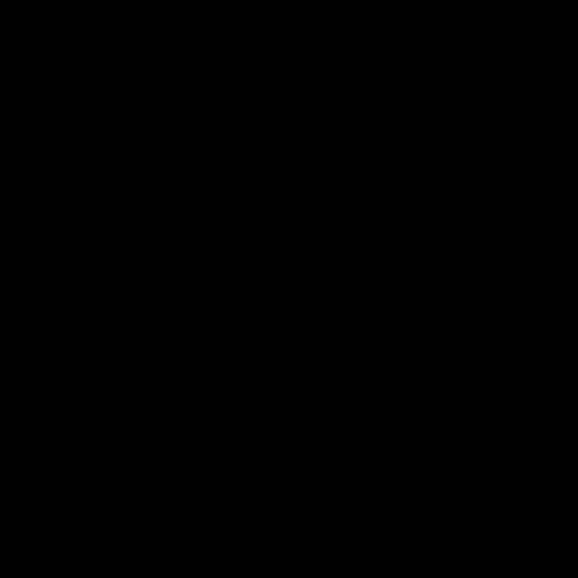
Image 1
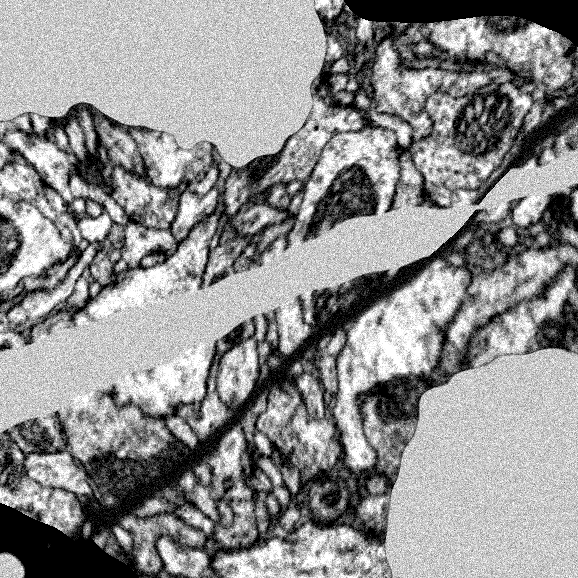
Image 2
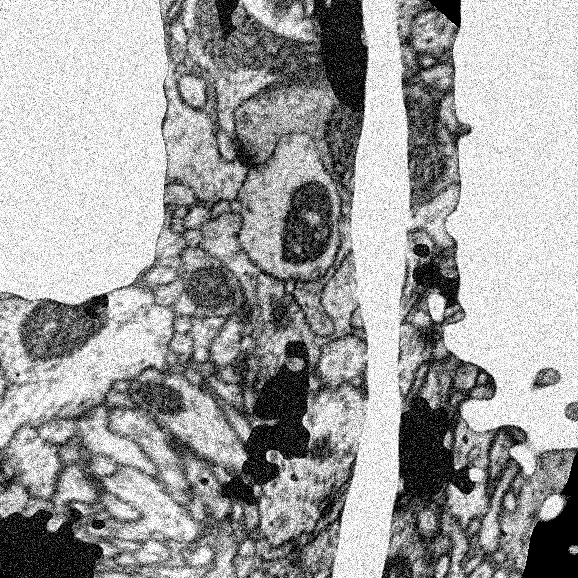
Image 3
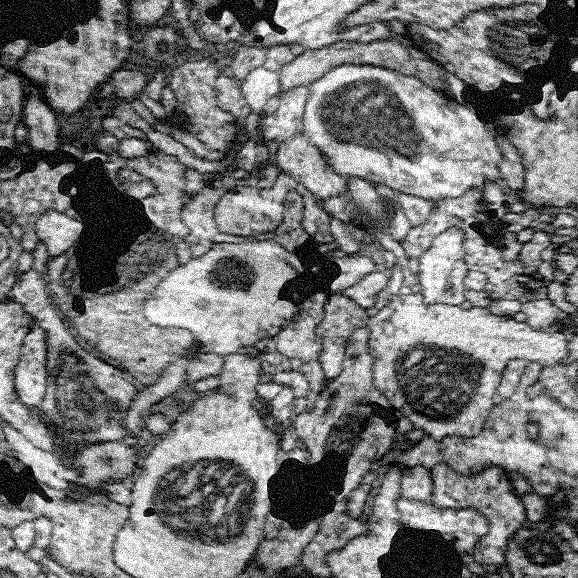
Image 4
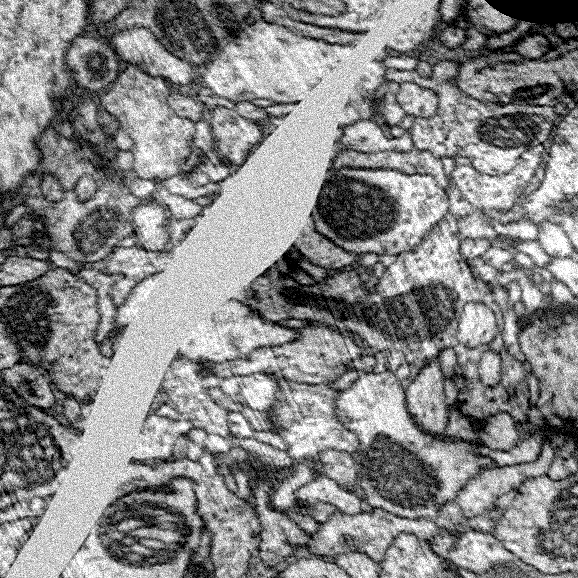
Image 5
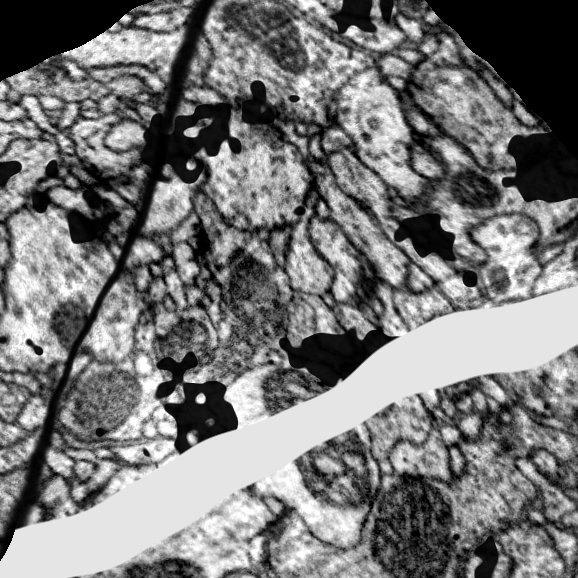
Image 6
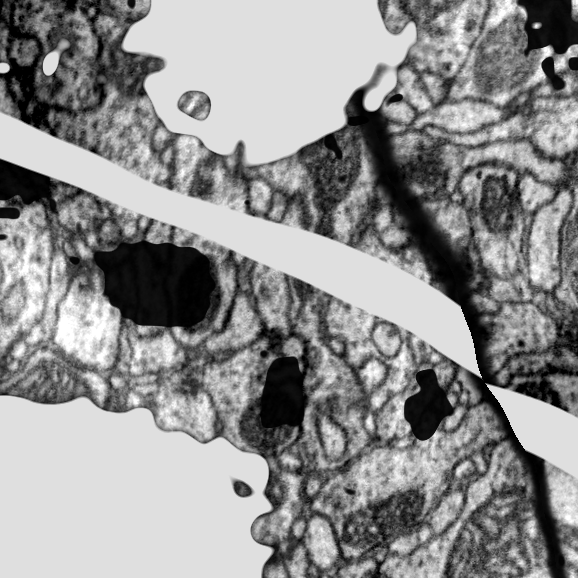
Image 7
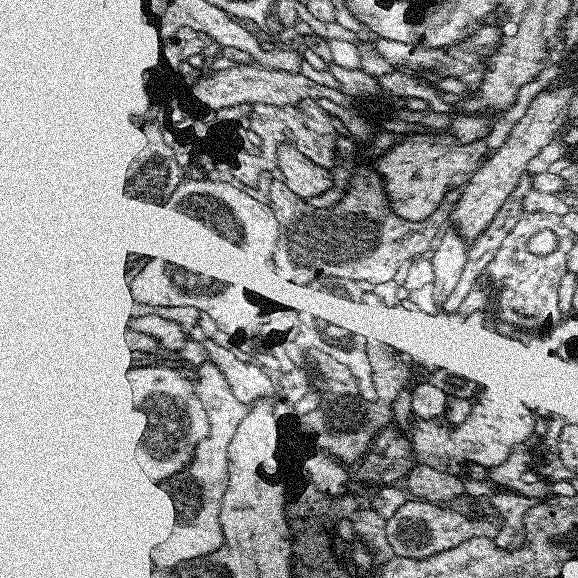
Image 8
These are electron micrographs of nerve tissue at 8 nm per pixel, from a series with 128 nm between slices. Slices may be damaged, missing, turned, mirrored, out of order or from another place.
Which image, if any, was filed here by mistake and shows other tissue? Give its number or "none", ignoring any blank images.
none

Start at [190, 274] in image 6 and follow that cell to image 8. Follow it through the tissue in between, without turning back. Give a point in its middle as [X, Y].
[420, 275]

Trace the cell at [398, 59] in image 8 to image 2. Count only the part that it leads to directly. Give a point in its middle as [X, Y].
[445, 162]

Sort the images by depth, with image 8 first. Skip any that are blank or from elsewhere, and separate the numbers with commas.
8, 6, 3, 4, 2, 5, 7

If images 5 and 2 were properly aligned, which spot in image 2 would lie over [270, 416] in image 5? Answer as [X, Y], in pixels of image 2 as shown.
[124, 218]

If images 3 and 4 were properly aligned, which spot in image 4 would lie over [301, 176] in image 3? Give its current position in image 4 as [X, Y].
[192, 299]

